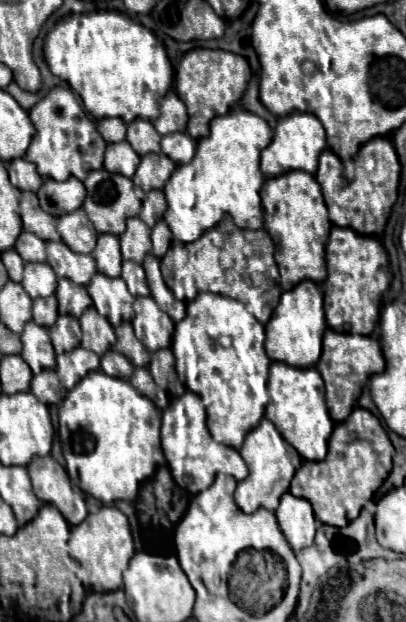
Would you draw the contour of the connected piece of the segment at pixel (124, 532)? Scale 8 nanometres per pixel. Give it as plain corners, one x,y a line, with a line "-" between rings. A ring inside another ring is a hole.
114,505
102,506
98,512
90,514
82,524
74,526
70,532
70,556
80,562
80,566
90,574
90,588
94,592
114,592
122,588
122,572
135,553
128,518

